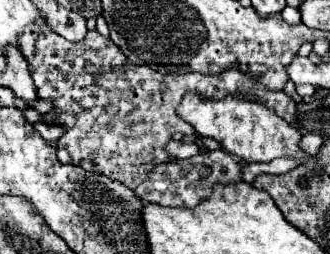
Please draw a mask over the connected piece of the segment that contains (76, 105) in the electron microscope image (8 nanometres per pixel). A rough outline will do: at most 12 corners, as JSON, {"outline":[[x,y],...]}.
{"outline":[[97,31],[21,37],[63,163],[127,187],[195,133],[185,93],[297,105],[245,73],[159,73]]}

